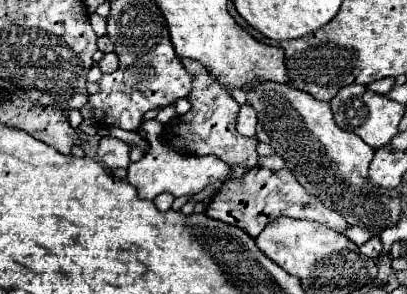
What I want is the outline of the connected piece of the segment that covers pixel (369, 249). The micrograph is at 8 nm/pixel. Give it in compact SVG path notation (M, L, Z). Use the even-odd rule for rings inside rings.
M374 237L374 239L370 239L368 243L364 243L364 245L360 247L360 251L362 251L366 257L370 257L370 259L378 259L378 255L380 255L380 251L382 251L382 243L380 243L378 237Z

